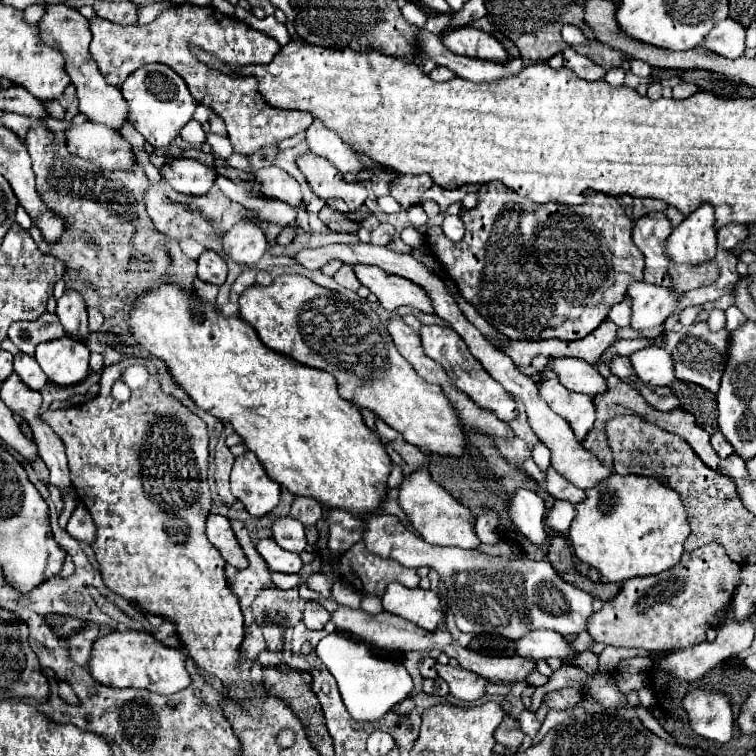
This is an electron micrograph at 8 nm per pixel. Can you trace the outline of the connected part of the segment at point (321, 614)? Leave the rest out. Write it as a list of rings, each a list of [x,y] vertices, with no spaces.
[[[307,601],[305,603],[305,609],[303,609],[303,623],[309,627],[309,629],[323,629],[325,623],[329,621],[329,613],[325,611],[325,607],[317,601]]]

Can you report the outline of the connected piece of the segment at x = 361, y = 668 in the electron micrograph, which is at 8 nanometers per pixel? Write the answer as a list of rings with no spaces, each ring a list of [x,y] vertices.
[[[331,633],[319,641],[315,651],[329,673],[335,677],[343,705],[355,721],[381,719],[413,691],[413,679],[407,669],[401,663],[377,659],[367,651],[367,645],[363,641],[353,641],[341,633]]]

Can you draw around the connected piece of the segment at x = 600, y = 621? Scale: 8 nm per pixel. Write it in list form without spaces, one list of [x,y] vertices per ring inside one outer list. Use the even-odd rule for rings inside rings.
[[[717,543],[703,545],[699,551],[685,553],[679,565],[651,577],[627,579],[617,597],[593,613],[587,631],[595,641],[613,647],[645,649],[649,653],[667,653],[695,647],[705,641],[705,633],[719,625],[719,617],[731,607],[737,585],[741,583],[741,565],[731,561]]]

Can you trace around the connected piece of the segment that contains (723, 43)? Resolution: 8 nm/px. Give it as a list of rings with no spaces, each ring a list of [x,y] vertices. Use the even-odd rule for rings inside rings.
[[[723,19],[713,25],[711,33],[707,33],[703,46],[729,59],[736,59],[746,49],[746,33],[741,23],[733,19]]]

